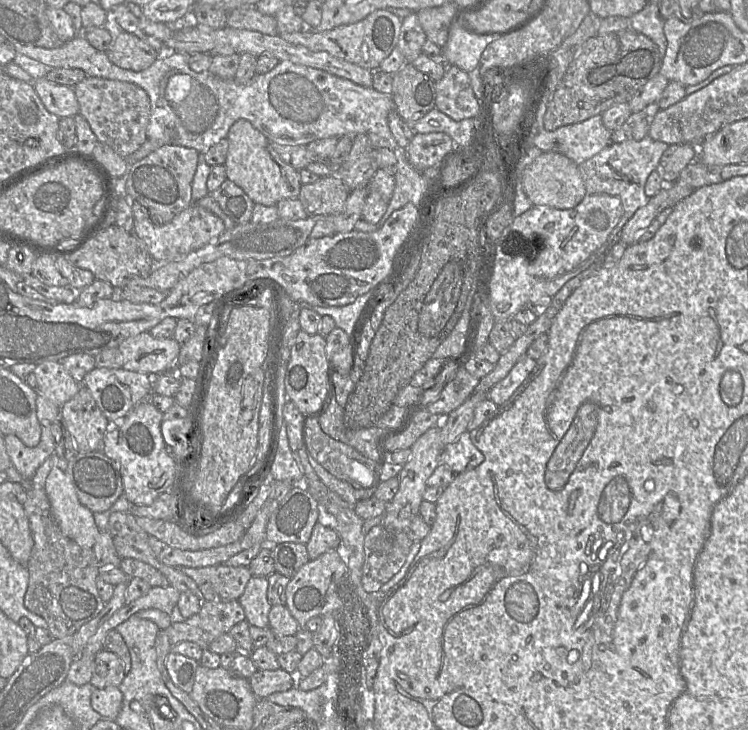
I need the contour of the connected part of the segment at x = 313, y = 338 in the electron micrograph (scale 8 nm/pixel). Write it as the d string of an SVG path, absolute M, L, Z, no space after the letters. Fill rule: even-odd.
M300 330L291 348L286 369L285 391L287 399L292 401L306 418L317 418L323 410L328 396L328 377L332 365L326 353L326 338L321 334L308 334Z

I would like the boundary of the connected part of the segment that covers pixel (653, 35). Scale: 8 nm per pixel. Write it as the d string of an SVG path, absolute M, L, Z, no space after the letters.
M648 2L641 11L629 18L629 29L649 37L658 46L662 60L667 50L664 21L660 14L660 6L655 2Z

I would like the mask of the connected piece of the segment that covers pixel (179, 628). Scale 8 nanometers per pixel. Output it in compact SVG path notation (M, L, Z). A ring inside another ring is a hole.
M238 600L203 601L197 614L183 622L172 623L165 631L172 646L180 642L194 642L204 650L209 649L217 637L228 633L245 619L244 609Z

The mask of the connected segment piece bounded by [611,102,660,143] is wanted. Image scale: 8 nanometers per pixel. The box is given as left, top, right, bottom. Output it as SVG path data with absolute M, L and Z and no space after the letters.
M658 102L647 105L639 112L632 113L622 126L612 131L611 142L639 141L648 135L655 115L660 110Z

